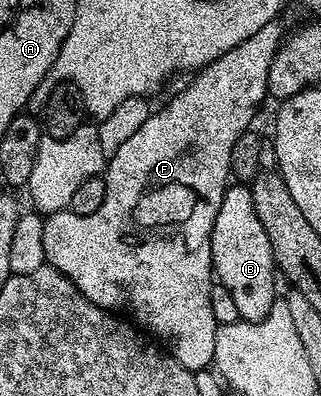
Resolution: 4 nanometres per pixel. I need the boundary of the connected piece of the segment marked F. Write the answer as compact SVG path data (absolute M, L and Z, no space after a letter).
M278 20L265 23L257 35L249 35L245 43L237 43L225 55L221 55L210 65L203 66L194 74L195 77L164 109L156 108L149 119L139 128L135 134L122 147L117 147L115 153L110 154L107 168L105 170L105 203L93 211L93 215L77 215L72 213L70 208L63 207L60 213L55 213L50 218L44 220L45 227L45 255L46 264L52 265L61 275L75 284L77 291L89 299L97 307L108 310L116 315L126 315L140 330L146 331L156 342L161 343L162 348L170 353L181 367L192 371L208 368L215 360L215 340L217 339L217 324L212 308L210 307L210 291L213 284L213 270L211 268L211 236L213 235L213 223L217 219L217 211L221 211L223 196L229 188L229 178L231 172L231 156L233 155L233 143L241 139L243 133L252 128L251 120L255 117L255 112L259 109L259 104L263 100L268 100L267 84L269 83L269 67L273 67L273 59L279 51L279 46L285 40L285 32L279 26Z

